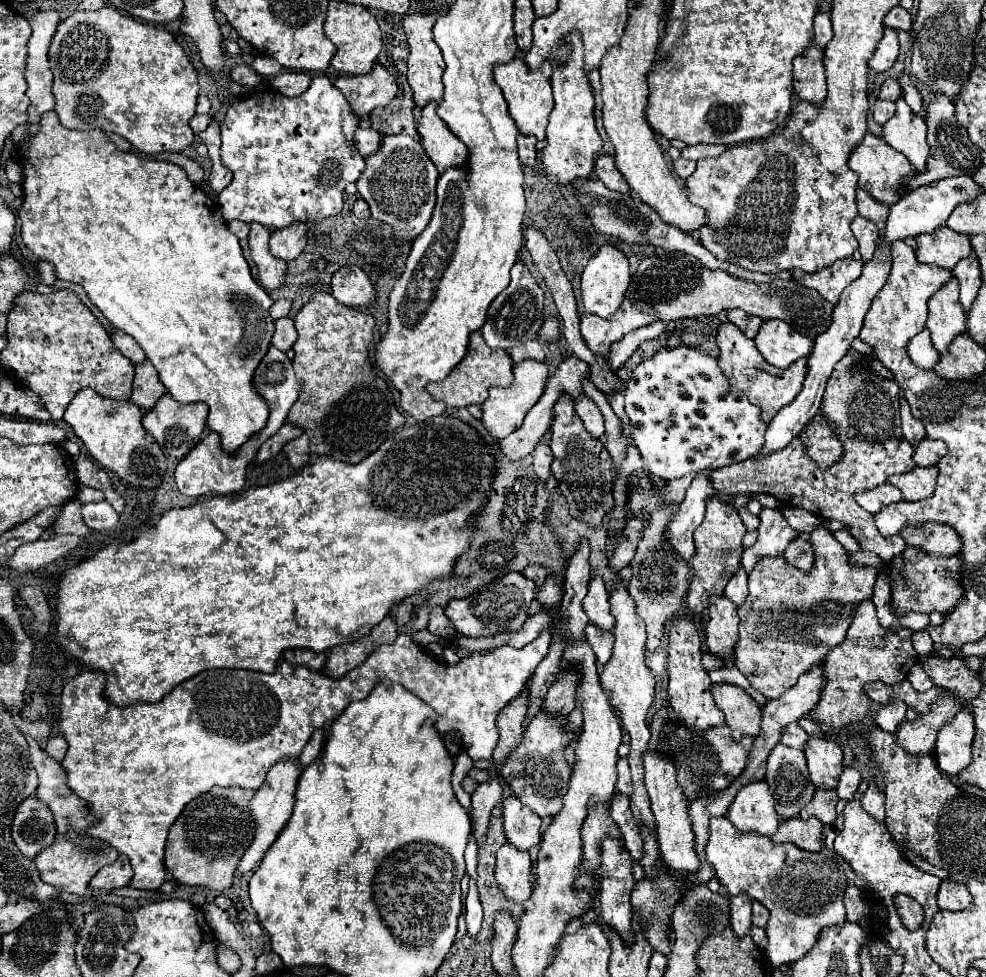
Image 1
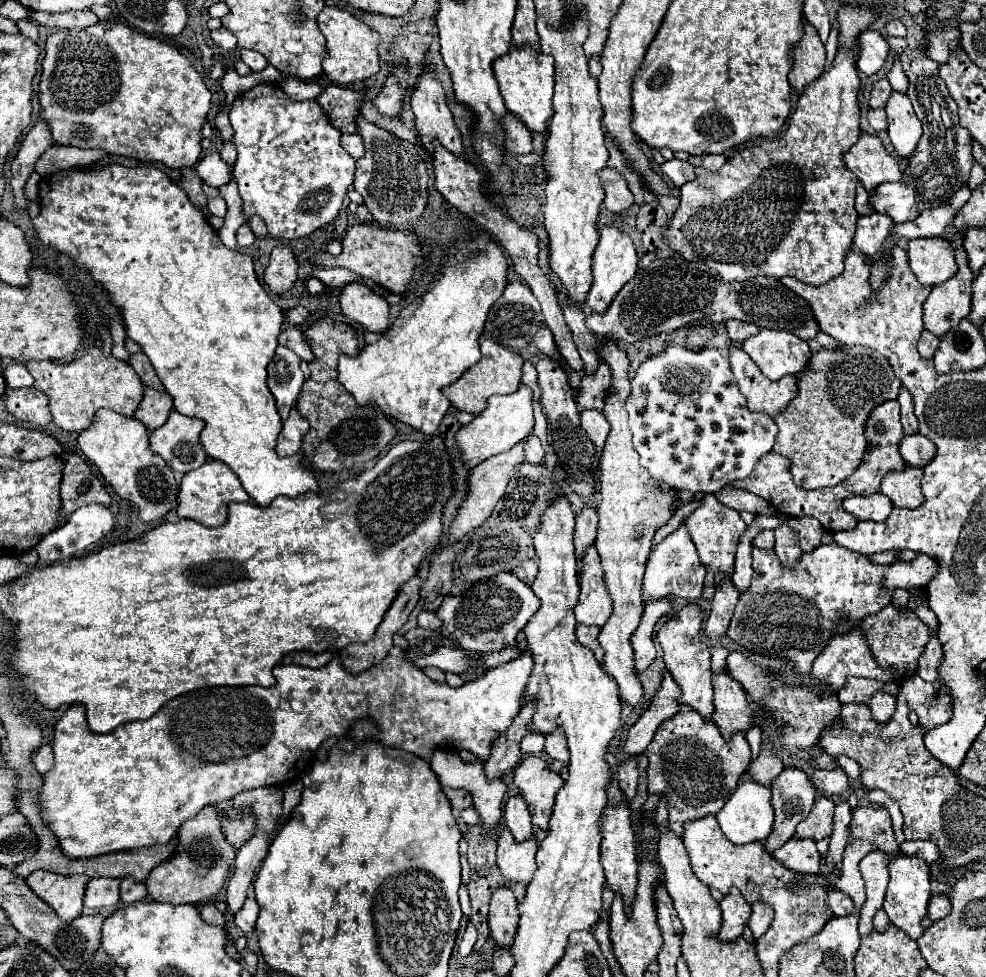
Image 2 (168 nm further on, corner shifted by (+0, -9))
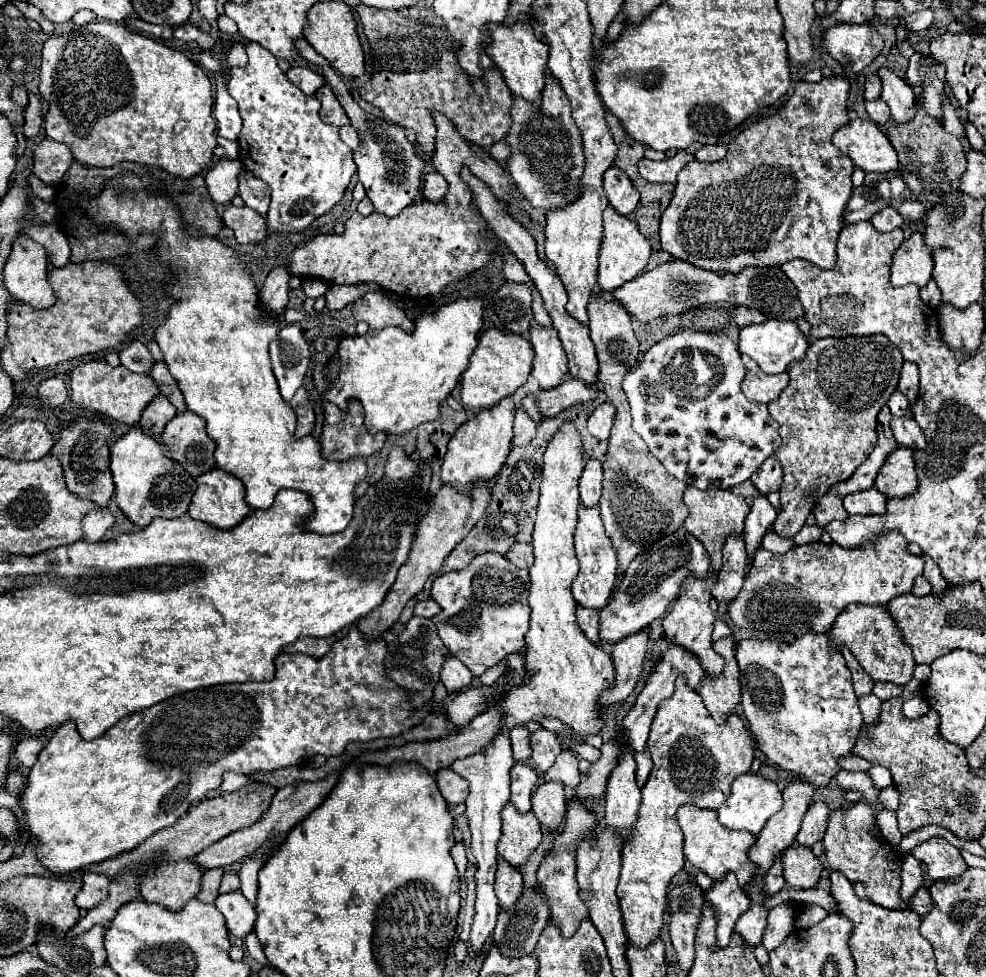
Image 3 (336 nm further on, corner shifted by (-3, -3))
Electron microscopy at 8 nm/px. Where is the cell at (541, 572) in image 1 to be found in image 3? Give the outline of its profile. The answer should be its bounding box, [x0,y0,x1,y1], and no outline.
[506,544,534,570]

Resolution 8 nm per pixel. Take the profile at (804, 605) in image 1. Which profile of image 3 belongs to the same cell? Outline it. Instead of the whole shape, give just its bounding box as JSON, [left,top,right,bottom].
[728,532,924,634]

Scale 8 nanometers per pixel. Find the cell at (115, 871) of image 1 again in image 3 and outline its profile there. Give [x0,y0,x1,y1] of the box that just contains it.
[76,872,110,910]

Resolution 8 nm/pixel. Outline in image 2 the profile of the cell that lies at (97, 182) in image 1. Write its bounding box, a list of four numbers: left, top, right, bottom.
[33,164,321,506]

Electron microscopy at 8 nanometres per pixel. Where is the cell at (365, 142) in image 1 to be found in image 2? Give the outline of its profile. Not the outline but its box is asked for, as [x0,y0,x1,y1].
[341,134,363,160]

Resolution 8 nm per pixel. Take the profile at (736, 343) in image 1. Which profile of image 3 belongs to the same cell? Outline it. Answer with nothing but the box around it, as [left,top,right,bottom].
[742,354,788,404]

